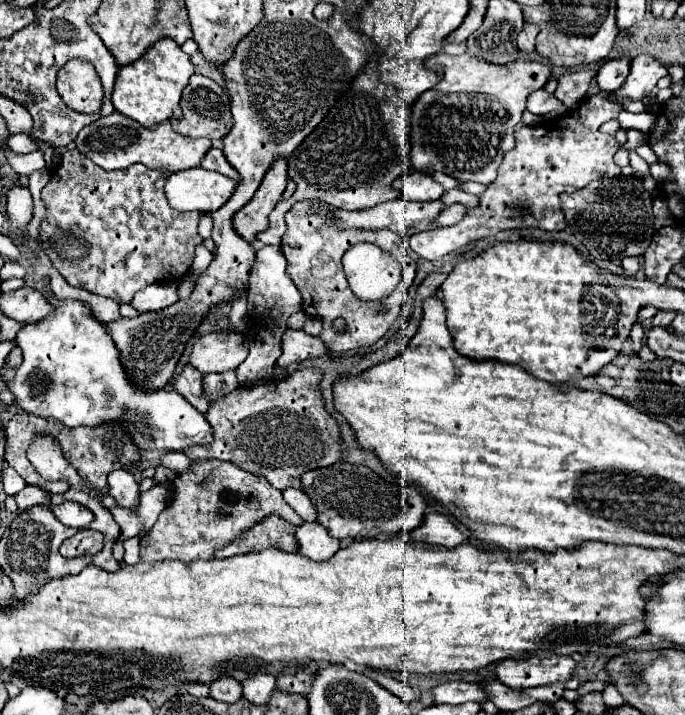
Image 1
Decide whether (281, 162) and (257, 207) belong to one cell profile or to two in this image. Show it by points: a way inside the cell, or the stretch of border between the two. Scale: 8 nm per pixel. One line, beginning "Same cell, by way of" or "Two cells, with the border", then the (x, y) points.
Same cell, by way of (265, 203)

